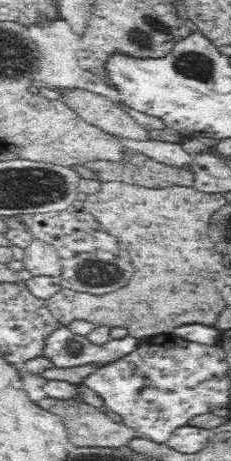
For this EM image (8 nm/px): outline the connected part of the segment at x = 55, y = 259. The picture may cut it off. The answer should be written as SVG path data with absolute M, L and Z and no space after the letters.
M31 240L24 247L24 257L22 259L24 268L33 275L47 275L57 277L61 274L60 258L53 245L43 240Z

